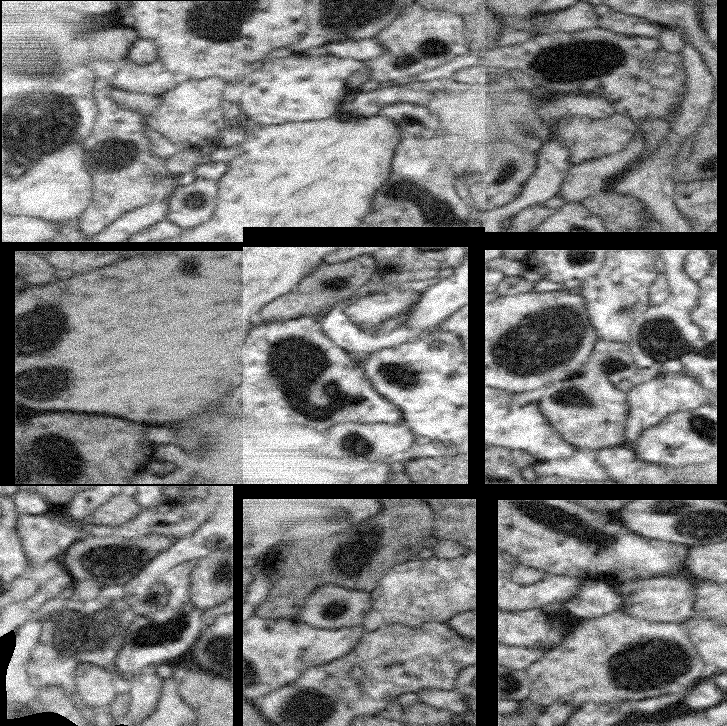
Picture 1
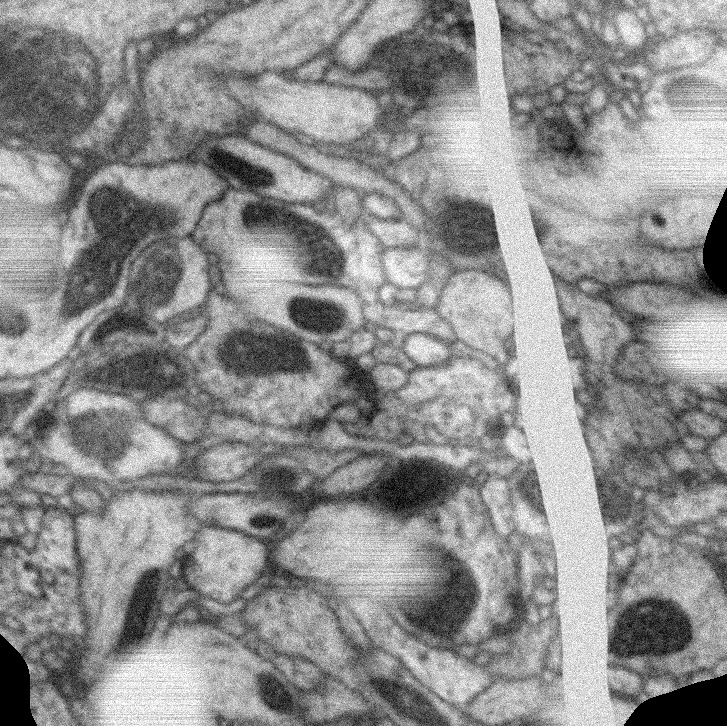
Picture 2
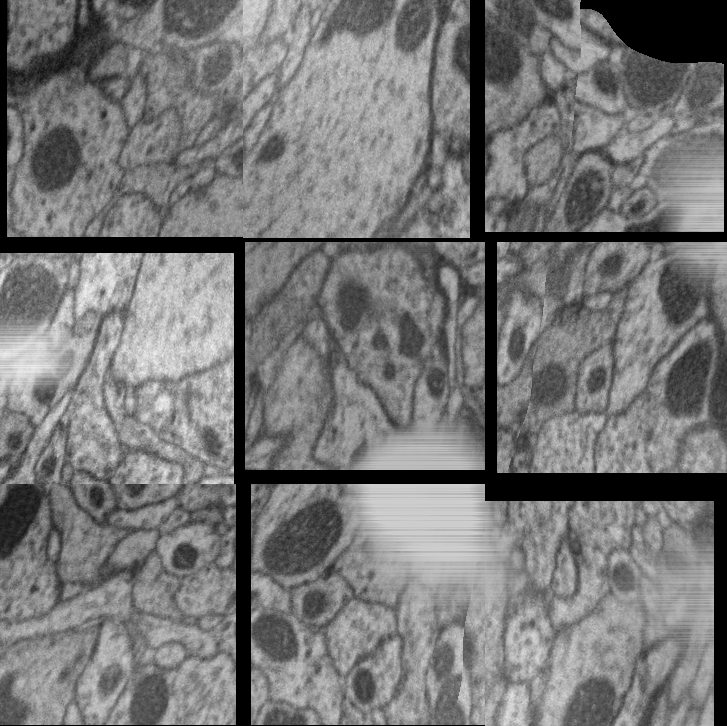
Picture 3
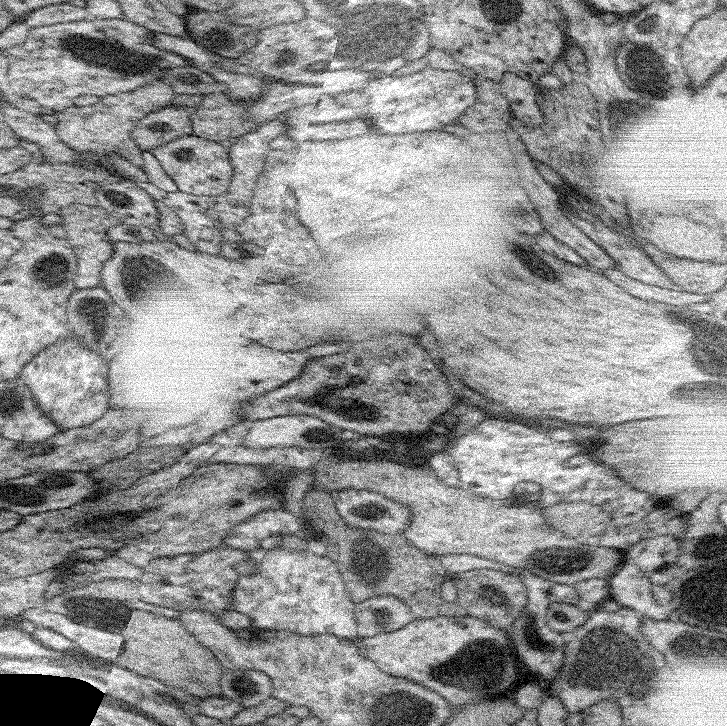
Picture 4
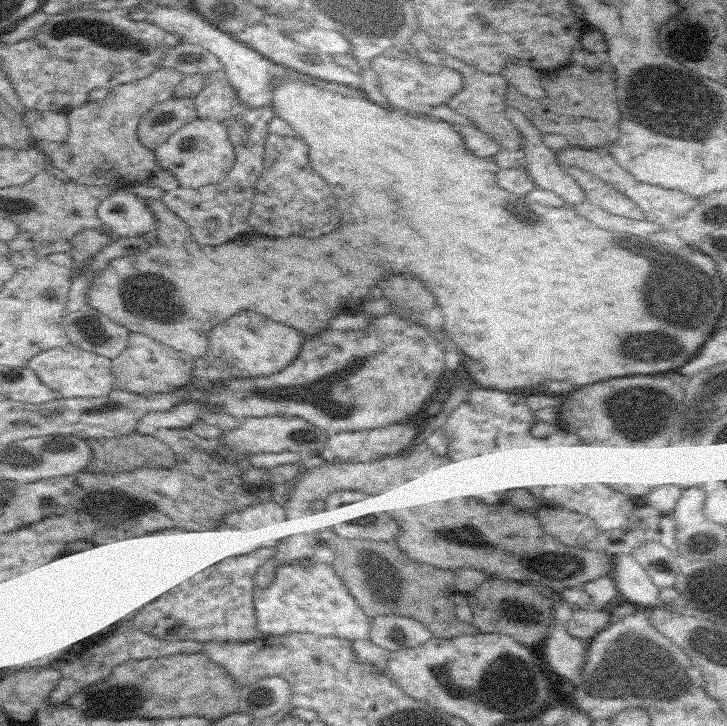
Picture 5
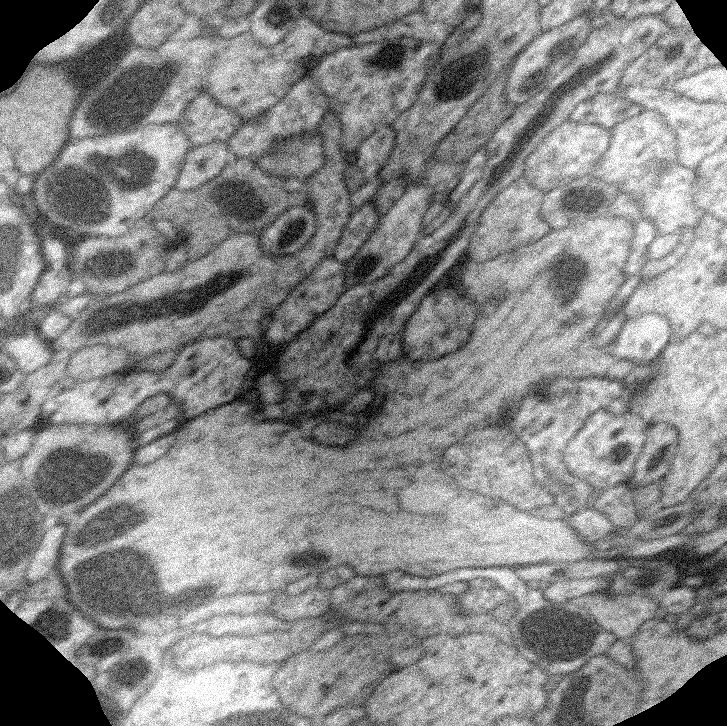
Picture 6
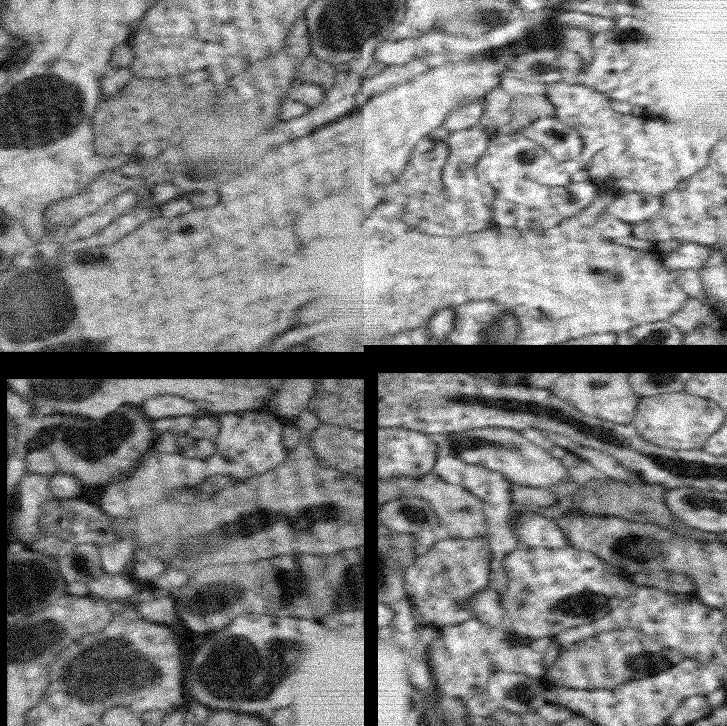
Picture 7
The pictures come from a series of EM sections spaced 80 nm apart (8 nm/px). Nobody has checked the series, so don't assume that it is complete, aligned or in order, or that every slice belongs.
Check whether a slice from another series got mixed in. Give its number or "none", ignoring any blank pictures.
2

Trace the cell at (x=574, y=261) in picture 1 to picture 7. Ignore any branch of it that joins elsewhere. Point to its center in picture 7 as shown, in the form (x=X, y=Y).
(x=632, y=208)

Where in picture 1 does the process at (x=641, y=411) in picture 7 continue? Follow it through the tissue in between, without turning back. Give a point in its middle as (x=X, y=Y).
(x=666, y=395)

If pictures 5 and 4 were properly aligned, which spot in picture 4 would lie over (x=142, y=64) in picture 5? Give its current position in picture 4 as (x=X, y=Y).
(x=128, y=78)

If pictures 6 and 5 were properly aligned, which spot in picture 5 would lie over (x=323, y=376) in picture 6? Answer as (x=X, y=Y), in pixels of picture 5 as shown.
(x=387, y=364)

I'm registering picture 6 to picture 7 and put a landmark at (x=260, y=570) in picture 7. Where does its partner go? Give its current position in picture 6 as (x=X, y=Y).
(x=158, y=262)

